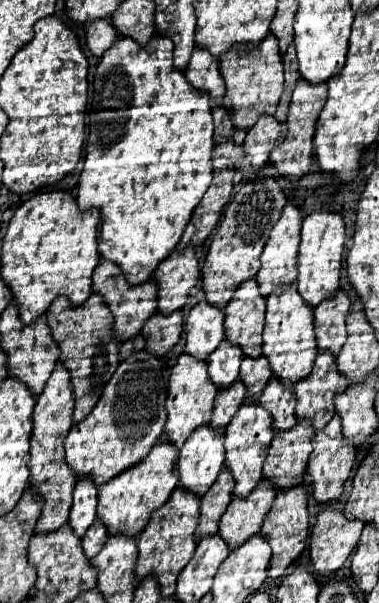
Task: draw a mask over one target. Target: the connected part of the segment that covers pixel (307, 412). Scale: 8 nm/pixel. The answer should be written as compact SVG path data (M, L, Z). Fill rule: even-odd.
M319 351L311 375L303 377L293 385L299 419L311 419L315 429L323 429L325 423L335 415L333 395L347 389L347 377L339 375L335 357L329 351Z

